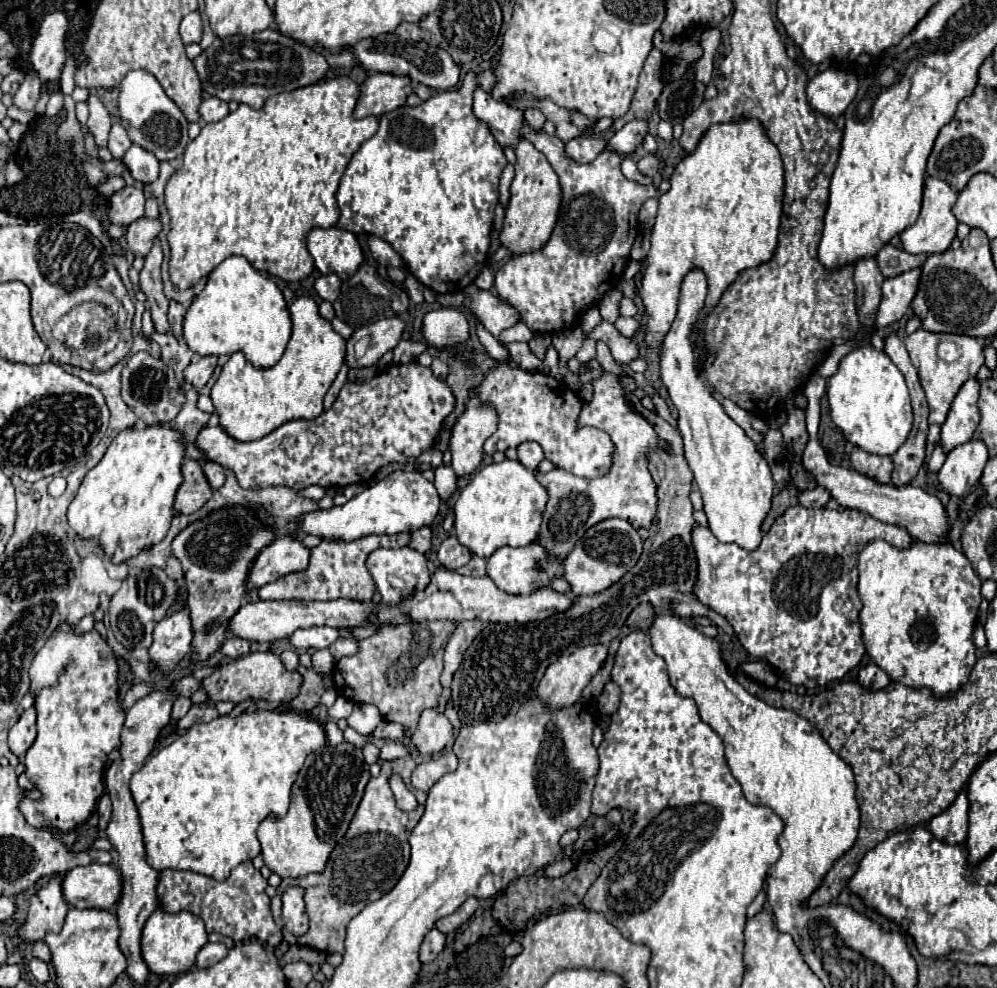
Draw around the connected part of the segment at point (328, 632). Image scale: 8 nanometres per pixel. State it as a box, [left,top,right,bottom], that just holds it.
[289,627,339,649]

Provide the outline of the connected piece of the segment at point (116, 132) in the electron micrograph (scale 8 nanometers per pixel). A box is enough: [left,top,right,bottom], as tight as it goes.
[107,121,131,159]

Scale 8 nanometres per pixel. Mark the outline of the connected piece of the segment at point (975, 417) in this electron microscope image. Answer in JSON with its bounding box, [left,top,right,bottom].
[941,377,981,453]

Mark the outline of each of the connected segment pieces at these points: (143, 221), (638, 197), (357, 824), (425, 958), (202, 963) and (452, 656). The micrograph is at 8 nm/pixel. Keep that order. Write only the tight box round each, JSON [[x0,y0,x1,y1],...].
[[125,217,163,257],[495,121,659,333],[271,755,427,953],[419,929,445,963],[195,943,227,969],[441,619,481,687]]

